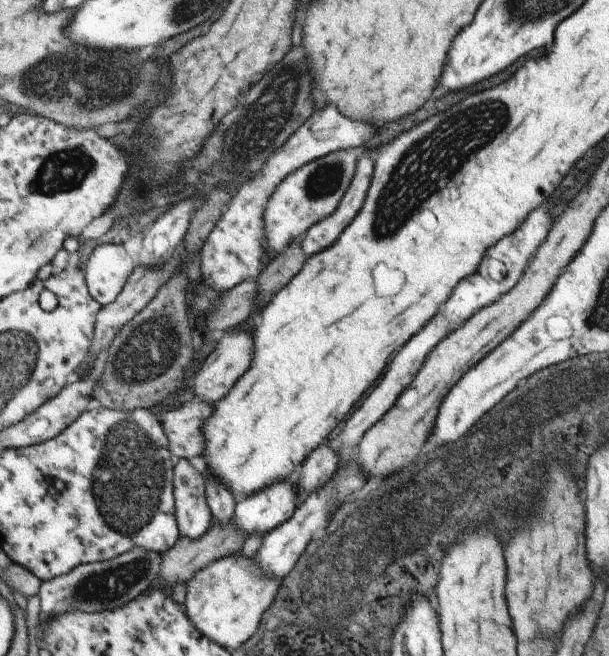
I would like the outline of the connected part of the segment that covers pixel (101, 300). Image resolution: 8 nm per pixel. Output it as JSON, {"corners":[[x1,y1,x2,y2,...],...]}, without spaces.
{"corners":[[109,242,97,245,87,258,83,271,89,294,101,306,109,304,123,288,133,267,121,245]]}

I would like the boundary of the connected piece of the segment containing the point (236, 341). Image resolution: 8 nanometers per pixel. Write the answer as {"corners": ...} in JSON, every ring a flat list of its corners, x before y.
{"corners":[[233,327,233,330,227,329,216,335,215,342,215,348,203,358,202,364,197,367,193,384,194,395,206,403,217,402,227,394,233,382,249,368,251,352,253,352,253,340,251,340,249,330,239,330,237,327]]}

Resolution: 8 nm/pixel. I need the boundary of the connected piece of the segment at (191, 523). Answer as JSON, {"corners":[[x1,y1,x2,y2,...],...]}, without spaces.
{"corners":[[179,459,174,466,172,490,178,532,194,539,202,535,212,521,204,493,204,476,187,459]]}

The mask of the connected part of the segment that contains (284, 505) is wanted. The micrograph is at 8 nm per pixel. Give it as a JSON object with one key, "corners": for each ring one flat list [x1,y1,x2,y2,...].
{"corners":[[285,479,279,482,273,482,269,486,265,486,263,490,256,490,249,496,237,500,234,506,232,518,236,527,246,534,248,537,252,532,264,532,267,534,271,529,285,522,293,511,301,504,302,500,299,497,297,484,291,484,291,479]]}

